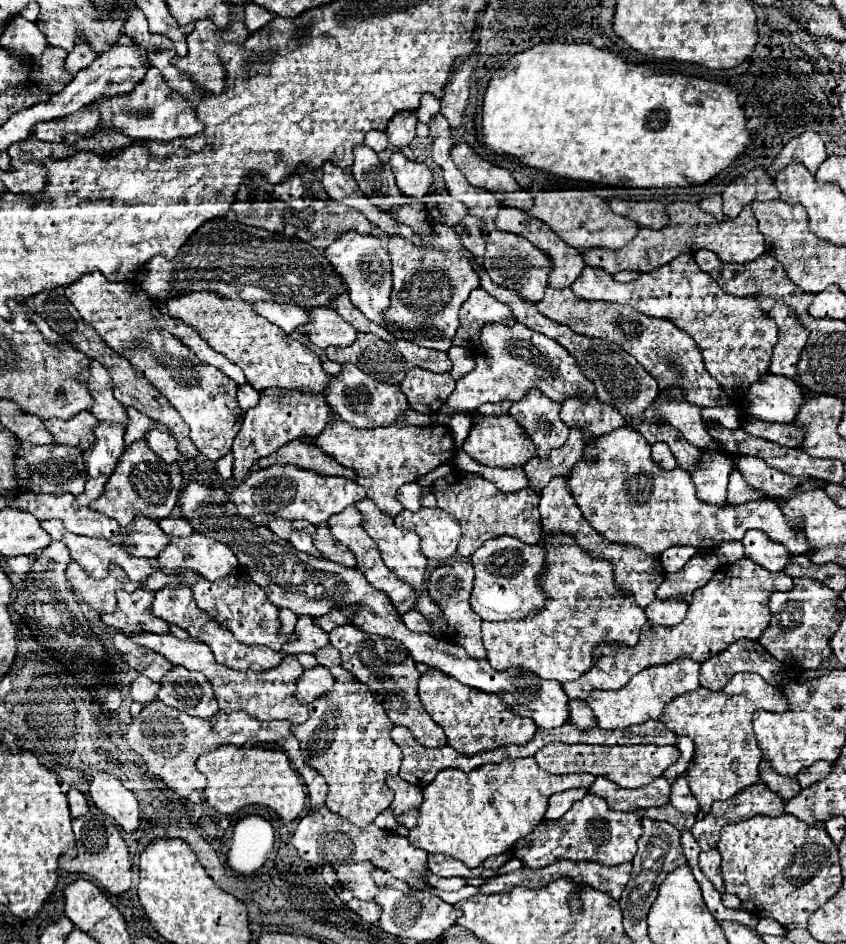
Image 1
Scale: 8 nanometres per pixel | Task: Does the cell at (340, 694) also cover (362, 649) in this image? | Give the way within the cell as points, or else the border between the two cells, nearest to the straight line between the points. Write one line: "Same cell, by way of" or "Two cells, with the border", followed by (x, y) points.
Two cells, with the border (330, 644), (336, 647), (341, 654), (343, 667), (353, 673), (361, 683), (369, 687), (375, 701), (383, 706), (389, 719), (396, 726)

